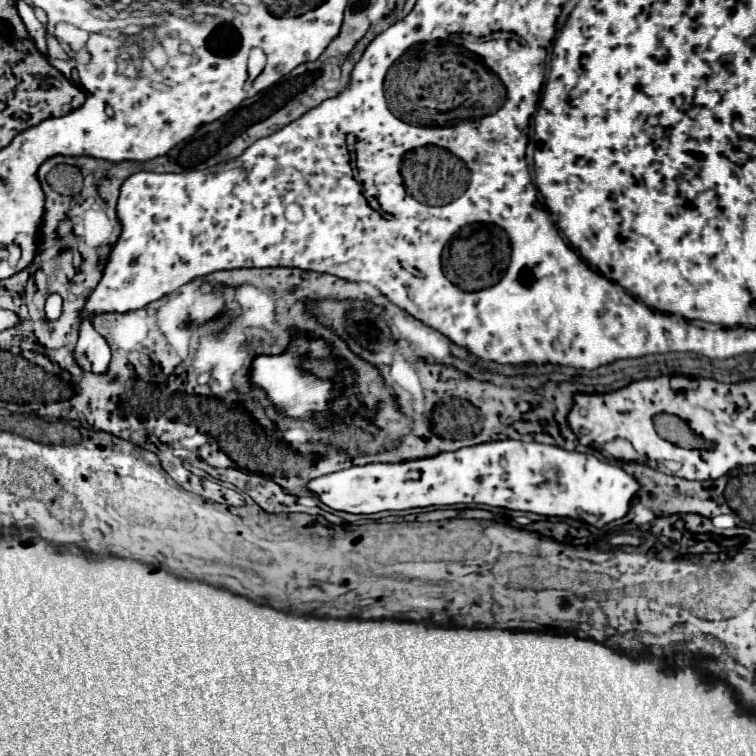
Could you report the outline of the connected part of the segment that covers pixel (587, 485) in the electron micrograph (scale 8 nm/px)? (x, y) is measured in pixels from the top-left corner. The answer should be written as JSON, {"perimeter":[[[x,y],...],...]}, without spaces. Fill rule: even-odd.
{"perimeter":[[[491,441],[473,447],[463,447],[459,451],[439,453],[435,457],[423,457],[403,463],[369,463],[361,467],[349,467],[337,473],[329,473],[317,479],[311,479],[307,485],[327,507],[335,511],[349,513],[379,513],[379,511],[403,511],[413,507],[429,505],[457,505],[457,503],[483,503],[491,507],[507,507],[515,511],[533,511],[547,517],[573,517],[581,515],[593,517],[589,521],[597,527],[603,527],[609,521],[621,519],[631,503],[631,497],[639,489],[639,483],[627,475],[619,465],[599,461],[593,455],[565,451],[561,447],[543,445],[543,443],[523,443],[523,441]]]}

